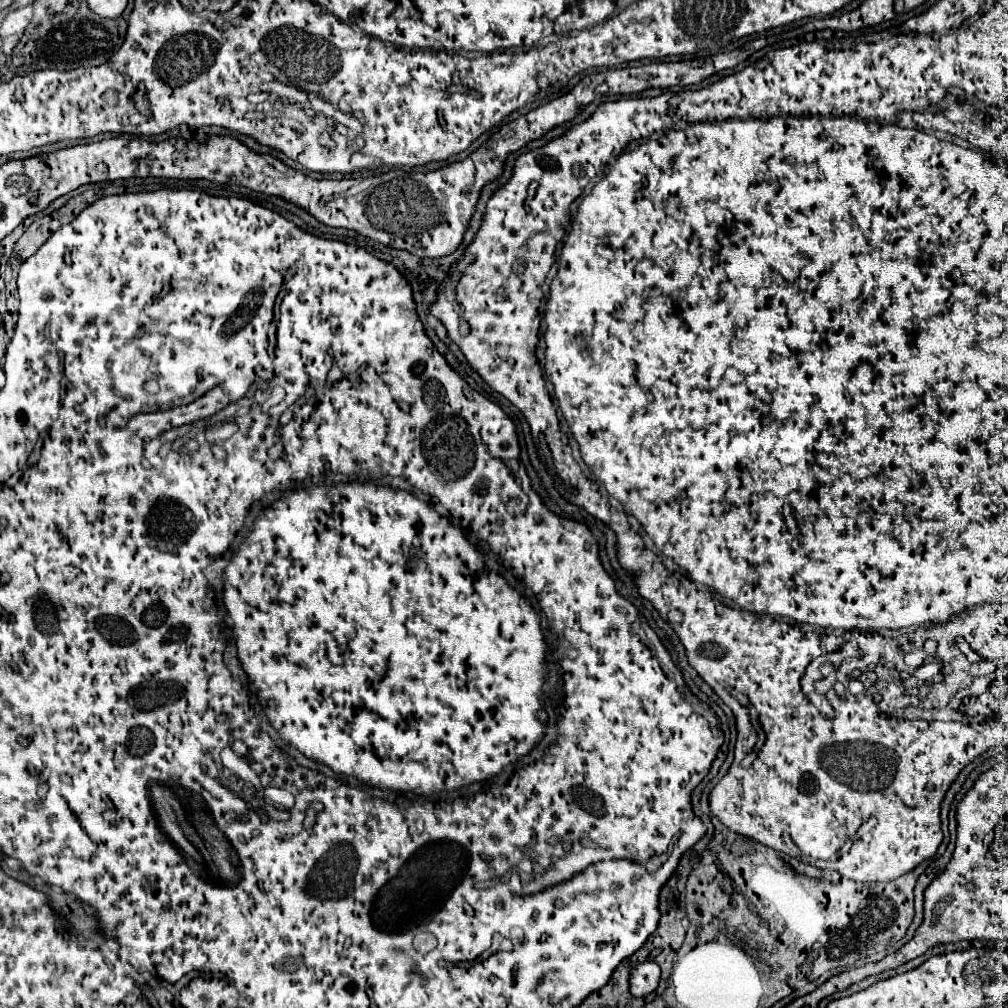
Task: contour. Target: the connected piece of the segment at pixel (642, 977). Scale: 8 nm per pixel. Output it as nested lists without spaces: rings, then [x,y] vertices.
[[[641,962],[631,970],[629,976],[629,992],[631,996],[647,996],[651,994],[661,978],[661,970],[659,964],[655,962]]]

